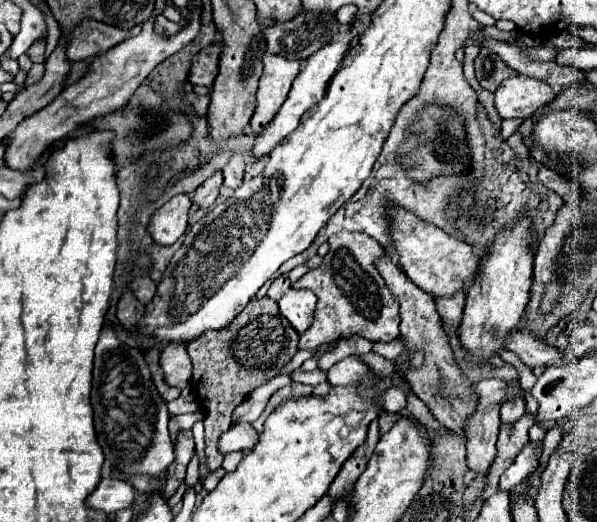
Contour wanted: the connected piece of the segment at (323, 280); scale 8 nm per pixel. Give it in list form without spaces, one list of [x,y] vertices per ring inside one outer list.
[[[348,231],[332,235],[328,243],[330,251],[324,255],[322,265],[308,271],[294,285],[296,289],[310,289],[318,297],[314,321],[308,331],[300,335],[300,349],[316,349],[322,343],[332,343],[354,333],[374,343],[396,339],[400,335],[398,299],[388,291],[382,275],[378,275],[378,269],[374,267],[374,259],[382,259],[382,255],[386,255],[384,247],[368,235]]]

